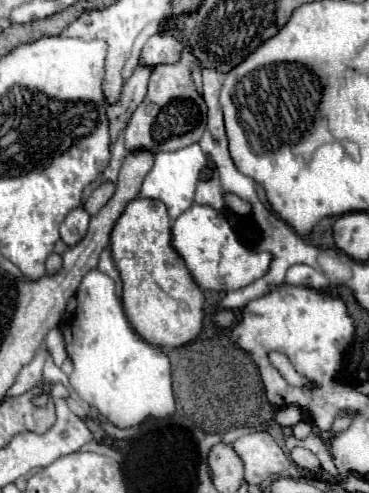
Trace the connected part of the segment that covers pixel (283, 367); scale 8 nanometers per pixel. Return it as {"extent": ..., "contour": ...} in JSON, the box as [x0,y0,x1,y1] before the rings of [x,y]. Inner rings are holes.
{"extent":[268,352,310,386],"contour":[[[270,352],[270,354],[268,354],[268,360],[270,360],[270,364],[286,378],[288,384],[292,384],[292,382],[294,382],[294,386],[310,384],[304,376],[300,376],[300,374],[294,370],[294,366],[290,364],[290,360],[288,360],[284,354],[280,354],[280,352]]]}

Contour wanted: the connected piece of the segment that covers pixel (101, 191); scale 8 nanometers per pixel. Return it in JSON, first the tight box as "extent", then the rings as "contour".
{"extent":[84,182,114,216],"contour":[[[102,182],[94,192],[92,192],[92,196],[86,200],[86,204],[84,204],[84,208],[88,210],[88,214],[90,216],[94,216],[94,214],[98,214],[98,210],[108,202],[108,198],[114,194],[114,184],[112,182]]]}

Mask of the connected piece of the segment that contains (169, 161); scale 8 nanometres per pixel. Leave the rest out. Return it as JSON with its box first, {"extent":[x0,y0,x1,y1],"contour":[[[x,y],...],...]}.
{"extent":[140,144,206,220],"contour":[[[190,144],[190,146],[176,150],[176,152],[156,152],[154,154],[154,166],[144,178],[144,184],[140,188],[140,196],[164,202],[168,208],[170,220],[176,220],[186,208],[190,208],[194,204],[196,182],[200,178],[204,164],[206,164],[206,156],[198,144]]]}

